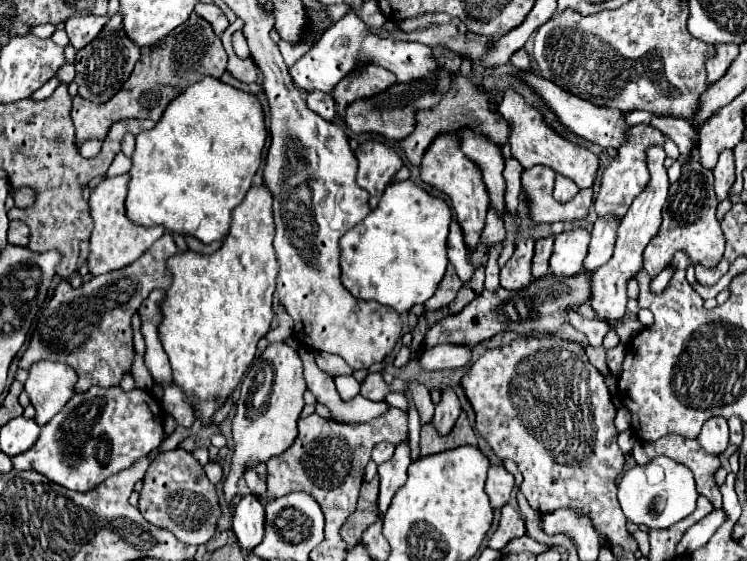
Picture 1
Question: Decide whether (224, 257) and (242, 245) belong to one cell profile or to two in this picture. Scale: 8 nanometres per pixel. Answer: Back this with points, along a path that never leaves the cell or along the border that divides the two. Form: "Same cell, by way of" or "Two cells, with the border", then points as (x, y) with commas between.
Same cell, by way of (234, 251)

